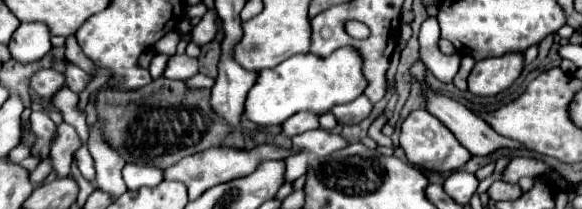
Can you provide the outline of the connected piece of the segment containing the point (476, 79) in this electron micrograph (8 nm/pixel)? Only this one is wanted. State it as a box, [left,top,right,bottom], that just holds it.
[467,53,523,97]

